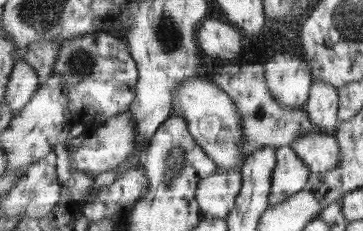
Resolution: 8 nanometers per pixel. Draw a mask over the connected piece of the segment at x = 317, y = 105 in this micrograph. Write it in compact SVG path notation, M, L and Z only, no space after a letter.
M314 81L309 88L309 95L305 100L304 110L307 112L311 123L322 134L334 134L337 120L337 89L331 84Z

